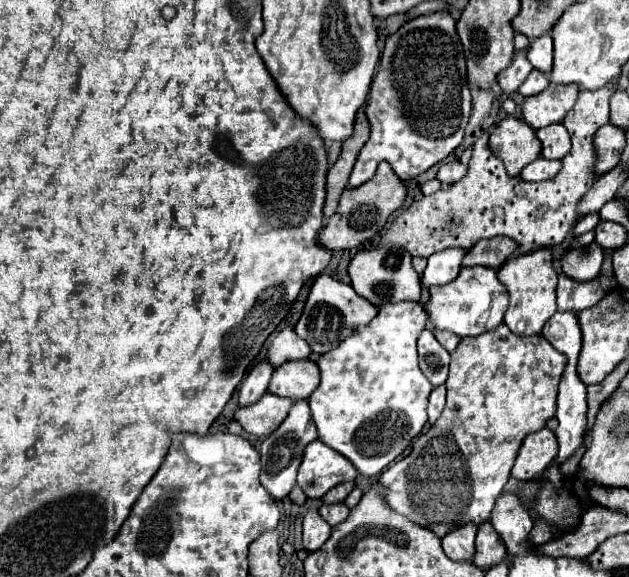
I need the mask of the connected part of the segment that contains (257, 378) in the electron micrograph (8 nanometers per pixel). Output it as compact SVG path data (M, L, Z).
M267 358L259 360L251 368L251 372L247 374L247 378L243 380L243 384L239 388L239 406L247 406L247 404L257 402L267 392L271 374L273 374L271 362L267 362Z

